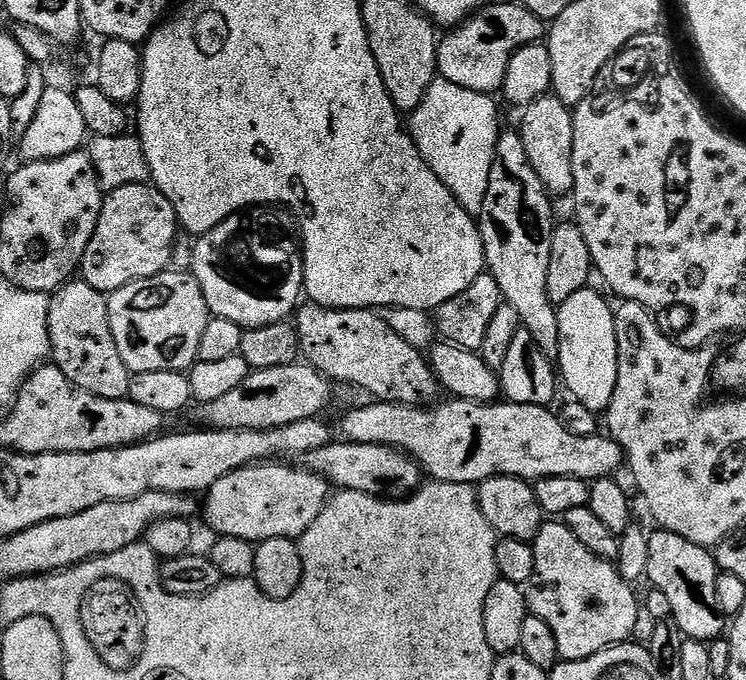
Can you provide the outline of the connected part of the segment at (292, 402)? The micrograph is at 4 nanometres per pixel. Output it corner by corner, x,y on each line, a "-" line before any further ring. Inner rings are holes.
297,362
286,366
274,366
270,370
257,368
249,371
242,386
228,391
215,402
196,404
197,425
211,430
260,430
277,428
290,422
302,422
321,415
320,412
332,396
333,385
328,377
307,362

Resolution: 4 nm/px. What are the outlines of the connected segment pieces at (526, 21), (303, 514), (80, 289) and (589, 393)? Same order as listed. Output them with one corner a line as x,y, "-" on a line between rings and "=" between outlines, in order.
492,2
487,8
481,8
479,12
469,16
463,24
455,25
449,32
452,33
445,40
443,37
439,41
436,50
437,73
443,79
454,82
454,86
466,86
466,90
496,94
504,87
506,66
510,66
510,58
514,58
514,54
522,46
541,43
546,36
546,24
518,2
512,2
512,4
=
257,462
234,470
222,478
218,478
214,482
214,486
208,489
202,500
202,516
204,512
205,522
216,531
217,537
229,536
253,542
270,538
296,540
312,525
314,518
318,518
318,514
322,512
330,499
328,481
300,466
291,468
288,464
272,463
276,462
=
73,278
67,284
51,293
48,302
48,333
52,343
51,363
70,378
74,386
94,394
98,398
122,400
127,397
133,373
129,372
126,362
122,362
122,354
118,354
118,346
114,342
114,334
110,330
108,317
108,296
94,290
83,278
=
589,286
578,290
558,308
558,330
560,331
560,358
558,372
568,379
571,395
586,410
597,414
607,413
610,398
614,398
614,386
618,386
618,338
614,330
616,317
613,305
607,304

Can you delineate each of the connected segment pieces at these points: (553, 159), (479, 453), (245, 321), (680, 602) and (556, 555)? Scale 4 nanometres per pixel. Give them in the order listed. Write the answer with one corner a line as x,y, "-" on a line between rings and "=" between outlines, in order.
554,94
538,98
523,109
524,117
520,120
518,131
522,144
526,146
526,156
534,174
542,178
542,186
553,197
568,196
574,182
574,122
573,109
563,104
=
455,398
445,399
445,404
440,404
436,409
428,408
432,406
413,406
411,404
386,404
383,402
368,402
365,408
352,408
340,420
340,436
348,440
351,444
385,444
391,448
399,448
401,452
412,457
417,465
425,473
428,472
433,481
442,484
471,484
479,485
482,480
489,480
495,476
513,476
519,480
535,482
542,478
551,476
573,476
586,481
601,480
607,476
615,477
622,467
622,453
618,442
614,442
607,434
597,434
595,436
579,436
560,421
559,415
548,406
530,406
529,404
513,404
511,402
493,402
490,404
476,404
472,400
457,400
=
260,206
235,212
230,218
214,226
214,230
199,237
192,250
191,275
200,283
209,313
212,316
230,318
230,322
238,322
238,326
245,330
287,321
297,311
304,292
302,245
293,225
291,228
286,221
279,220
272,212
275,211
265,210
=
656,530
656,533
653,531
649,535
648,545
650,562
647,579
651,587
662,590
666,598
670,598
671,619
674,623
682,629
687,639
705,642
721,639
726,632
726,617
718,606
715,555
701,544
663,530
=
546,522
538,530
535,540
531,541
534,550
534,575
527,589
528,606
531,615
542,618
550,631
554,633
554,642
558,642
558,654
561,661
585,660
602,650
623,644
633,639
632,631
636,628
640,616
642,620
642,604
636,600
636,592
629,581
622,578
619,568
611,560
598,558
598,554
590,554
574,534
562,522

